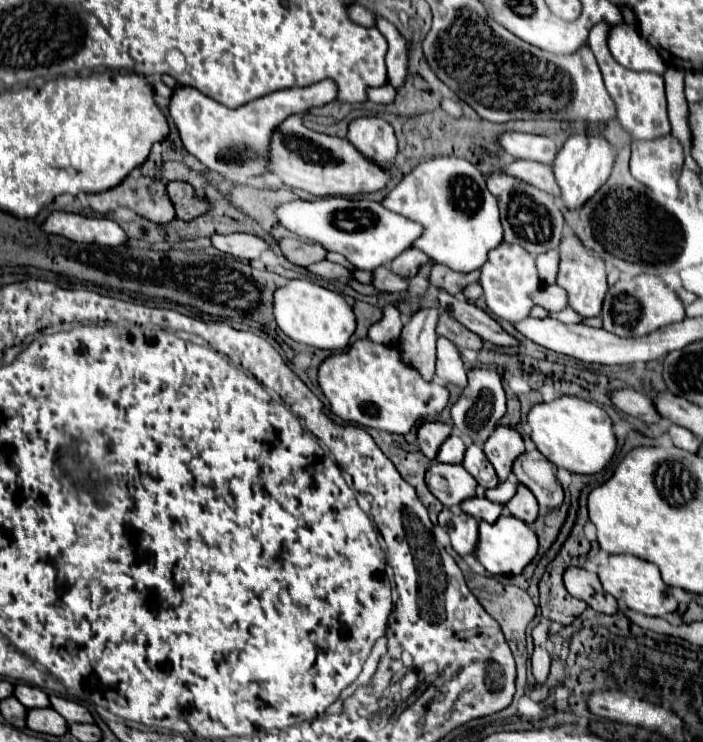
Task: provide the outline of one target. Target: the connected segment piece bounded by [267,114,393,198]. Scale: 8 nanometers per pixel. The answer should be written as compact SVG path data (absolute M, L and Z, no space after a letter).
M299 114L283 120L271 134L269 166L271 174L277 174L287 186L301 188L313 196L355 196L379 192L391 180L391 172L365 158L347 138L313 132L303 124Z

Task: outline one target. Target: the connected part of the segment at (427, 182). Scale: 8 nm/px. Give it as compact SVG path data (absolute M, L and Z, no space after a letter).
M439 156L421 162L389 192L383 206L423 224L425 234L413 246L457 272L479 270L487 252L503 240L497 198L489 194L483 174L463 158Z

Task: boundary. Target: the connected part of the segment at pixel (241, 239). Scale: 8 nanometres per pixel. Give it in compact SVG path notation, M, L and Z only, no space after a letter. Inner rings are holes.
M215 234L211 238L213 246L225 254L231 254L235 258L259 258L263 250L269 250L269 244L257 236L257 234L227 234L219 236Z

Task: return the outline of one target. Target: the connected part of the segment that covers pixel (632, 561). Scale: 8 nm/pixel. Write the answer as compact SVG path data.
M617 554L617 556L609 556L605 564L599 566L597 576L603 584L603 588L613 594L619 604L647 614L647 616L663 616L667 612L675 612L677 610L677 600L671 594L671 588L665 586L665 582L661 580L659 568L637 558L637 556L625 556L625 554Z

